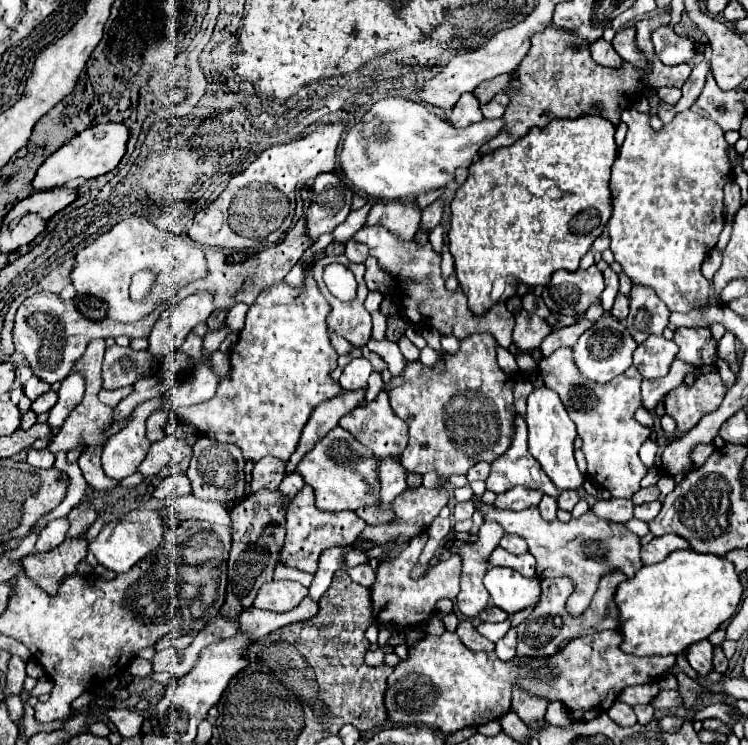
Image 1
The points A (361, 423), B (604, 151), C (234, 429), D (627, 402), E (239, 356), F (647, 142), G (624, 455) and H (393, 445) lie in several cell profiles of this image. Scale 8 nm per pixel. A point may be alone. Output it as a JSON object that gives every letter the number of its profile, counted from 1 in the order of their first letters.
{"A":1,"B":2,"C":3,"D":4,"E":3,"F":5,"G":4,"H":1}

